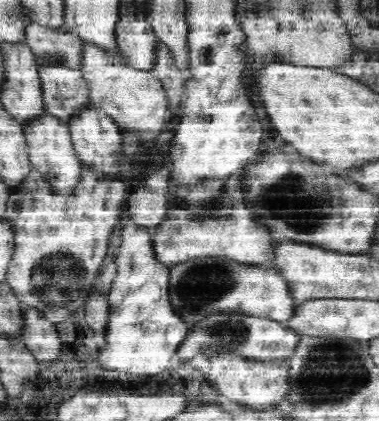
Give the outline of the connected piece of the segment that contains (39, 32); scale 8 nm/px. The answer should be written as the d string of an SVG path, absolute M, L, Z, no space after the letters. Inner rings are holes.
M28 24L25 43L34 52L39 67L61 64L70 69L81 70L84 65L87 43L82 37L66 29Z

